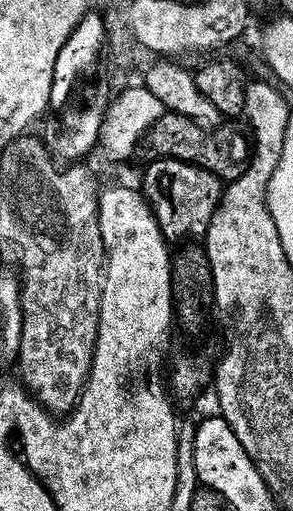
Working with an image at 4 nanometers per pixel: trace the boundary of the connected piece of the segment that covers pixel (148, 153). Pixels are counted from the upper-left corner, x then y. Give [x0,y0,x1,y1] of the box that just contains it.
[139,112,250,184]

